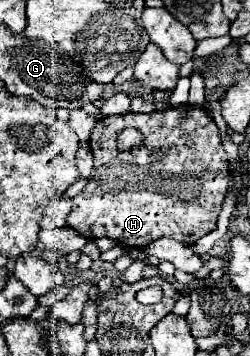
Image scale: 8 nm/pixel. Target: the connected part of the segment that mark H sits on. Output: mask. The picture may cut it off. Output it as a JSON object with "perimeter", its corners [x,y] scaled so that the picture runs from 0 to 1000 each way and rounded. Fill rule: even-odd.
{"perimeter":[[[740,289],[604,317],[500,317],[412,329],[388,340],[356,407],[380,441],[380,486],[332,542],[292,559],[292,587],[268,610],[268,638],[300,643],[348,671],[444,666],[500,694],[580,694],[644,666],[684,666],[740,688],[772,688],[788,671],[868,643],[868,604],[908,548],[916,469],[908,430],[884,407],[876,362],[812,295],[796,301]],[[492,362],[564,368],[564,407],[548,407],[540,419],[476,424],[468,379]]]}

